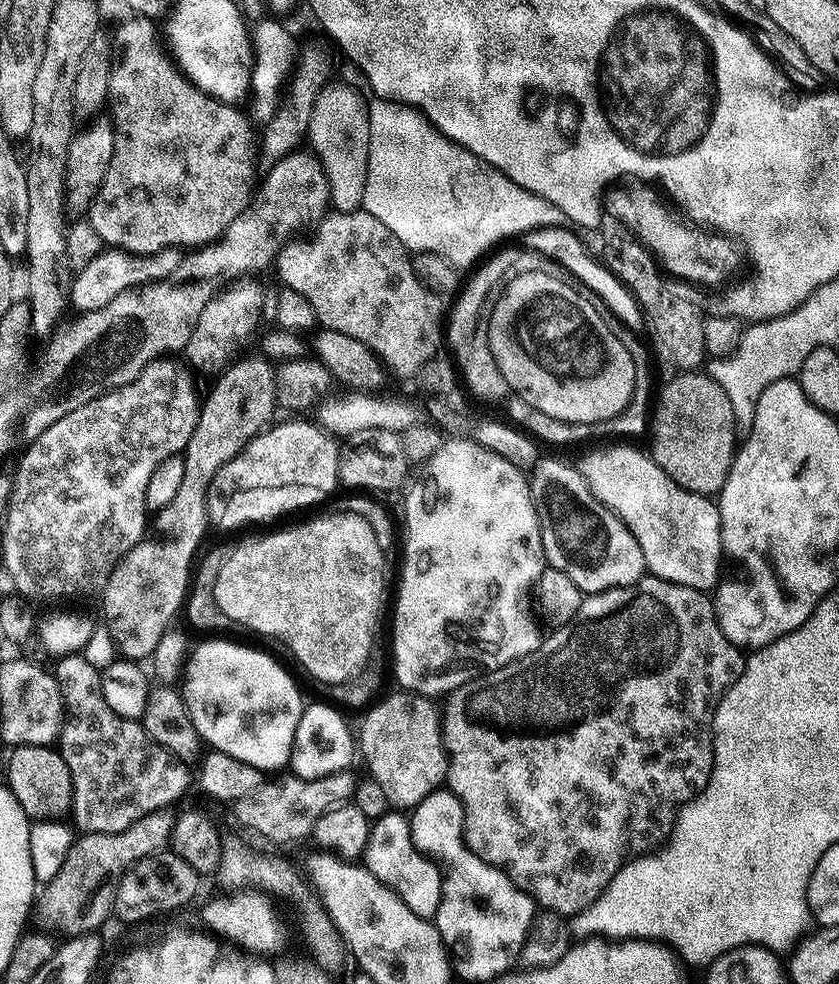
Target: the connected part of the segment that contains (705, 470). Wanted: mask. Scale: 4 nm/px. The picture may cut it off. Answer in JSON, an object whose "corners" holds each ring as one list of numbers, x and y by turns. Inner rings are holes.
{"corners":[[684,370,655,397,650,412,654,463,678,486,699,496,715,497,726,482,738,451,738,425,730,398,714,378,700,370]]}

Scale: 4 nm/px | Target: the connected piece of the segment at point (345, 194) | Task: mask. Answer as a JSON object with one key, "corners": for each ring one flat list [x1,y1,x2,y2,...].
{"corners":[[327,83,317,95,313,104,313,112,310,114,307,143,313,156,319,160,322,170,328,179,328,194,330,204,338,212,361,211,366,190,366,170,368,169,368,155,370,154,370,122,368,121,368,106,365,97,360,97,356,88,348,84]]}

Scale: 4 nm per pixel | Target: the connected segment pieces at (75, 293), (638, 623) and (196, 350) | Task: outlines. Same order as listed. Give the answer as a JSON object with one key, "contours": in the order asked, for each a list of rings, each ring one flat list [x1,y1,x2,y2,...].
{"contours":[[[176,246,147,254,132,253,117,248,103,249,90,265,79,269,73,277,71,305,77,307,76,310,80,312,99,309,128,288,139,287,168,277,179,266,183,257,181,249]],[[651,574,645,575,643,580,639,580,638,583,630,586,611,588,605,592,594,592,585,595,575,620,571,624,557,627,548,633,541,639,538,650,534,650,529,656,523,656,521,660,515,660,509,664,499,665,492,672,485,672,474,677,473,680,467,680,462,686,453,688,447,693,446,699,443,701,443,703,445,702,444,708,442,704,442,735,444,738,444,751,448,753,446,788,447,791,453,792,458,798,458,802,462,804,462,810,464,811,464,843,467,844,468,849,474,854,478,854,478,858,482,858,482,862,502,870,514,882,514,886,518,886,527,896,532,897,533,901,541,909,548,909,559,913,562,917,571,918,582,910,589,908,604,893,606,886,612,881,614,874,618,874,620,867,635,857,651,853,661,847,668,837,672,835,672,827,676,824,677,812,689,800,695,798,699,792,704,791,704,787,707,786,708,779,712,773,712,719,716,713,716,708,720,704,720,699,728,691,728,687,742,674,746,656,741,649,736,648,729,642,726,634,722,634,713,601,705,593,699,592,697,588,682,586,669,580,660,580]],[[240,278,229,283,212,296,210,302,206,302,202,314,198,314,198,322,190,334,190,342,183,350,183,355,197,371,200,369,216,374,227,368,230,363,228,351,255,330,256,323,260,320,260,311,264,308,264,288,252,279,256,278]]]}

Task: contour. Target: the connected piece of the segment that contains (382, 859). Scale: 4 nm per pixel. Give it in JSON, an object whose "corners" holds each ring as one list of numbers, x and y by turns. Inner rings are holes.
{"corners":[[388,810,385,816,375,817,368,834,368,844,364,847,362,864,368,868,370,874,390,890,400,896,402,902,406,904,416,915,422,919,432,920,438,910,438,902,442,894,442,872,435,860,427,857,424,853,418,851,412,841,412,826,407,815,401,814,396,810]]}

